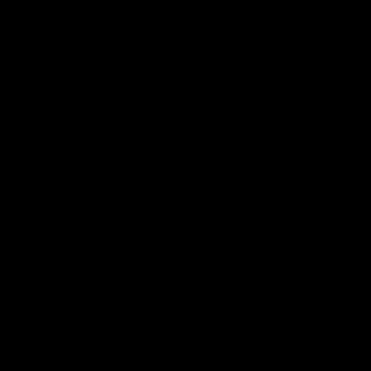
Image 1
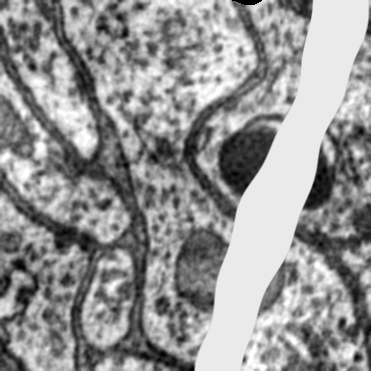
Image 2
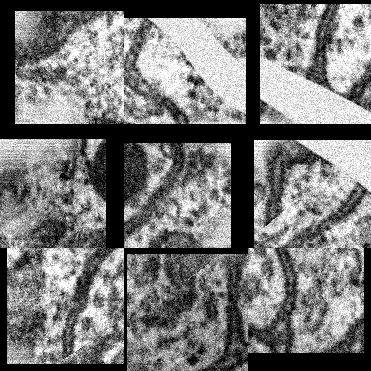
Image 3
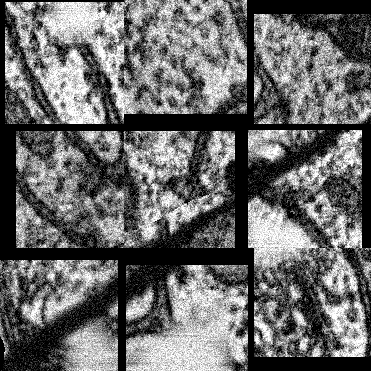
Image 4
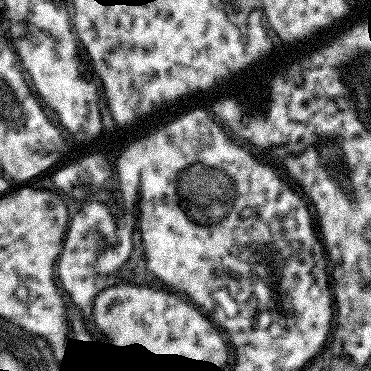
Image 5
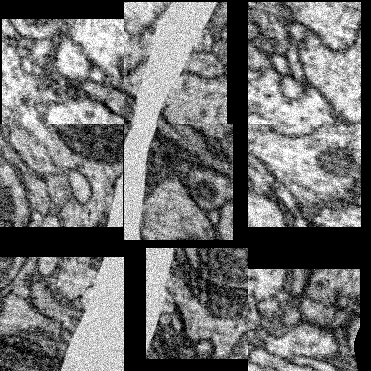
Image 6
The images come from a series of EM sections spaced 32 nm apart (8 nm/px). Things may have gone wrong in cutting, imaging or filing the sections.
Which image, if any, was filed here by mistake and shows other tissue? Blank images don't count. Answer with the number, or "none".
6

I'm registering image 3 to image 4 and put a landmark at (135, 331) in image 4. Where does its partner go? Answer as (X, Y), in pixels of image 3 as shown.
(250, 335)

